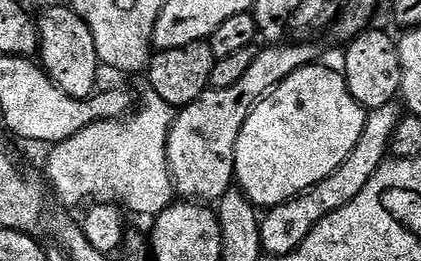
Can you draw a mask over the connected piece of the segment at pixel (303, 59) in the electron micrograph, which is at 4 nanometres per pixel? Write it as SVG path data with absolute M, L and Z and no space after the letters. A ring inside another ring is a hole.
M270 44L265 47L267 50L259 49L258 58L252 60L248 72L244 72L244 76L240 76L240 80L236 80L232 88L220 88L219 90L207 88L198 99L192 100L190 104L177 111L177 118L168 136L167 158L171 176L174 179L175 191L183 199L197 200L202 204L214 204L230 191L231 186L235 185L236 140L248 116L252 116L252 112L262 103L263 98L271 94L285 78L292 76L292 72L311 65L317 59L314 58L318 54L316 47L302 45L306 44Z

